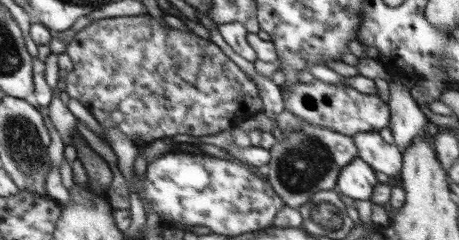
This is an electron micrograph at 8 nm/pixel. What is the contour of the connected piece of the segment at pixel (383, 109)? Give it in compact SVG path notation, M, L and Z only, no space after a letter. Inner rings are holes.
M314 79L310 83L298 82L296 87L284 89L281 91L281 94L285 109L302 118L304 122L311 122L312 124L335 130L349 137L353 137L355 134L358 134L358 132L378 132L382 130L382 128L388 127L391 119L391 110L388 103L382 101L378 94L364 94L346 84L335 85Z

